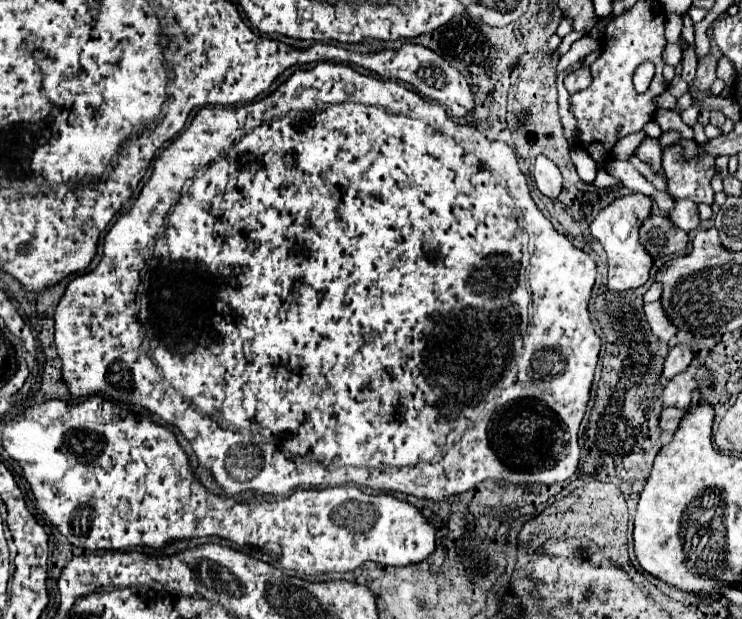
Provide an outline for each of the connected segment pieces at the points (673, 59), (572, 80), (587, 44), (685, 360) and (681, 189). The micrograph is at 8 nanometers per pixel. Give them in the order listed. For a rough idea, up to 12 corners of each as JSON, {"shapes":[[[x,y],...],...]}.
{"shapes":[[[668,42],[662,56],[666,64],[676,66],[682,58],[678,44]],[[588,66],[568,74],[564,86],[570,94],[588,88]],[[584,35],[560,57],[556,72],[562,72],[599,47]],[[676,344],[664,362],[662,380],[690,366],[694,354],[688,344]],[[680,144],[662,150],[668,192],[714,204],[716,158],[682,158]]]}

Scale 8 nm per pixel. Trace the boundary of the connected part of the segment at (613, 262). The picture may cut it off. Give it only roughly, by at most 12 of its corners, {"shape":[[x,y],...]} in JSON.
{"shape":[[628,194],[590,224],[608,254],[608,288],[650,278],[652,256],[638,240],[652,200]]}

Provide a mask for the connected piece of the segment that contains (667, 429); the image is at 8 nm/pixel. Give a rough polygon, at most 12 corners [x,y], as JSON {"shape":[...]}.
{"shape":[[664,408],[662,432],[674,434],[686,410]]}

